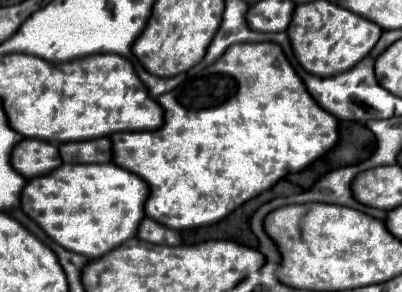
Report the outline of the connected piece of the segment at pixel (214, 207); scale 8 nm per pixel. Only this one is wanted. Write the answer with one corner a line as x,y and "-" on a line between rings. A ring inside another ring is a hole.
259,42
259,44
233,44
231,48
227,48
225,56
221,56
221,60
217,60
217,64
207,66
201,76
187,80
185,84
177,86
175,90
161,94
157,98
157,102
161,104
161,108
165,110
163,116
163,126
157,130
149,130
149,132
117,132
111,136
111,144
113,144
113,162
133,174
137,174
139,178
143,178
149,186
149,198
145,202
145,216
153,218
155,222
173,228
173,230
187,230
187,228
199,228
205,224
213,224
223,220
229,212
233,212
235,208
239,208
241,204
245,204
247,200
259,196
261,192
269,190
275,182
279,182
281,178
285,178
287,174
293,172
301,172
305,170
311,162
315,162
319,156
323,156
327,150
331,150
339,138
337,134
337,120
333,114
321,110
321,106
309,96
309,92
305,92
305,84
301,84
301,78
297,76
297,72
293,70
293,66
289,64
289,60
285,58
285,54
281,52
281,46
273,44
273,42

